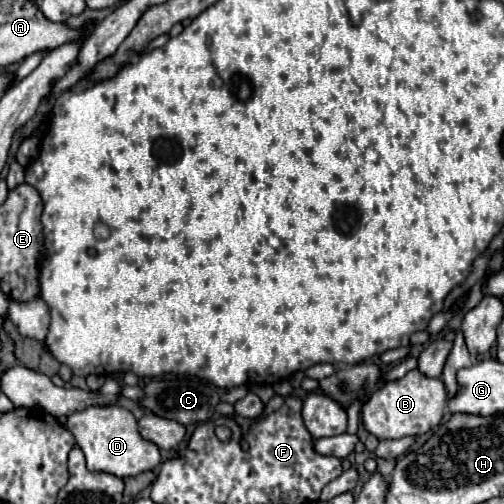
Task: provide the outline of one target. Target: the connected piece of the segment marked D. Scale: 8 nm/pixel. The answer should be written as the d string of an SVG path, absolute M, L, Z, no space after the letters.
M87 406L85 410L77 410L67 416L65 428L73 434L77 446L83 450L87 458L87 470L91 472L109 472L117 478L127 478L145 470L153 470L161 462L159 448L139 436L135 416L121 406Z

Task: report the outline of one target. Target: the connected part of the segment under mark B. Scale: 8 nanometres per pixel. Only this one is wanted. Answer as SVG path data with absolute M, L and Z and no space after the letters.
M419 370L407 372L401 380L387 382L381 390L377 390L367 404L363 404L361 418L363 426L369 434L379 440L399 440L405 436L417 436L429 432L443 418L443 408L447 402L445 386L439 378L427 378L419 374Z

